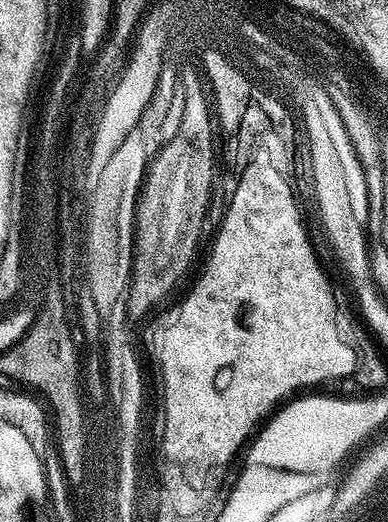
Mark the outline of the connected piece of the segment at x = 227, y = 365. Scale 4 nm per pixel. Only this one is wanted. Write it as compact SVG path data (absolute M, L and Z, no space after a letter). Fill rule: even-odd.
M266 152L262 153L261 156L260 153L255 155L239 173L236 197L234 198L234 211L231 218L226 218L226 230L222 230L222 238L218 238L218 246L208 250L210 259L207 260L206 267L202 270L202 274L206 278L200 279L191 288L190 295L183 300L182 307L178 310L178 319L167 328L166 335L162 338L162 351L158 354L159 363L157 362L157 365L162 372L161 393L164 395L164 420L168 424L166 432L168 442L161 448L161 453L166 456L168 461L175 462L178 465L183 480L190 485L191 492L196 496L195 499L201 502L212 501L219 497L218 489L222 486L222 477L225 476L230 461L237 456L238 449L242 445L242 449L247 445L248 439L255 433L259 423L283 399L298 392L293 392L293 390L298 390L301 386L318 386L333 378L351 377L357 363L358 356L354 354L354 347L346 338L345 340L342 339L342 334L338 331L338 310L334 307L335 291L332 289L327 271L319 262L318 255L315 253L311 235L309 233L306 235L306 230L302 227L302 214L298 211L300 202L295 195L295 187L292 185L291 179L287 178L282 175L281 168L270 159Z

